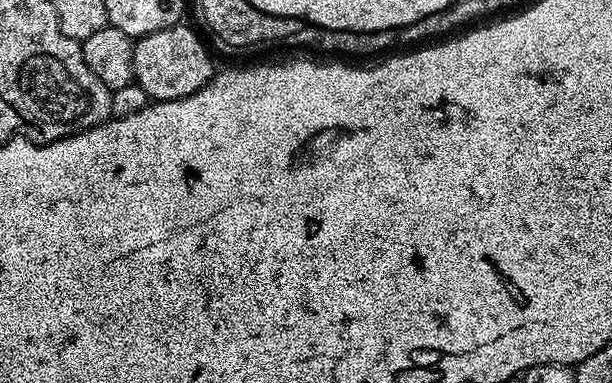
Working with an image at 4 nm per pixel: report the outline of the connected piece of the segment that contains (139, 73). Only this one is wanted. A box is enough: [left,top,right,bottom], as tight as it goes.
[132,22,214,101]

